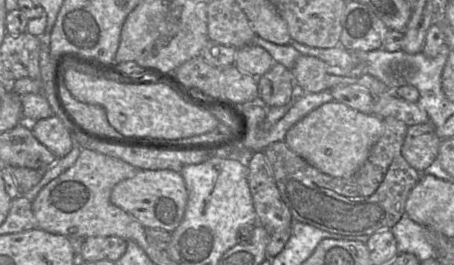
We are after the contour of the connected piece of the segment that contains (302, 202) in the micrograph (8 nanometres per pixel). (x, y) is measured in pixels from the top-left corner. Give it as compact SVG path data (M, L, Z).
M386 117L384 133L374 144L361 168L351 177L332 177L309 164L283 141L270 144L264 153L271 166L280 196L293 221L343 235L372 235L392 229L405 213L407 198L421 177L402 155L408 125Z

